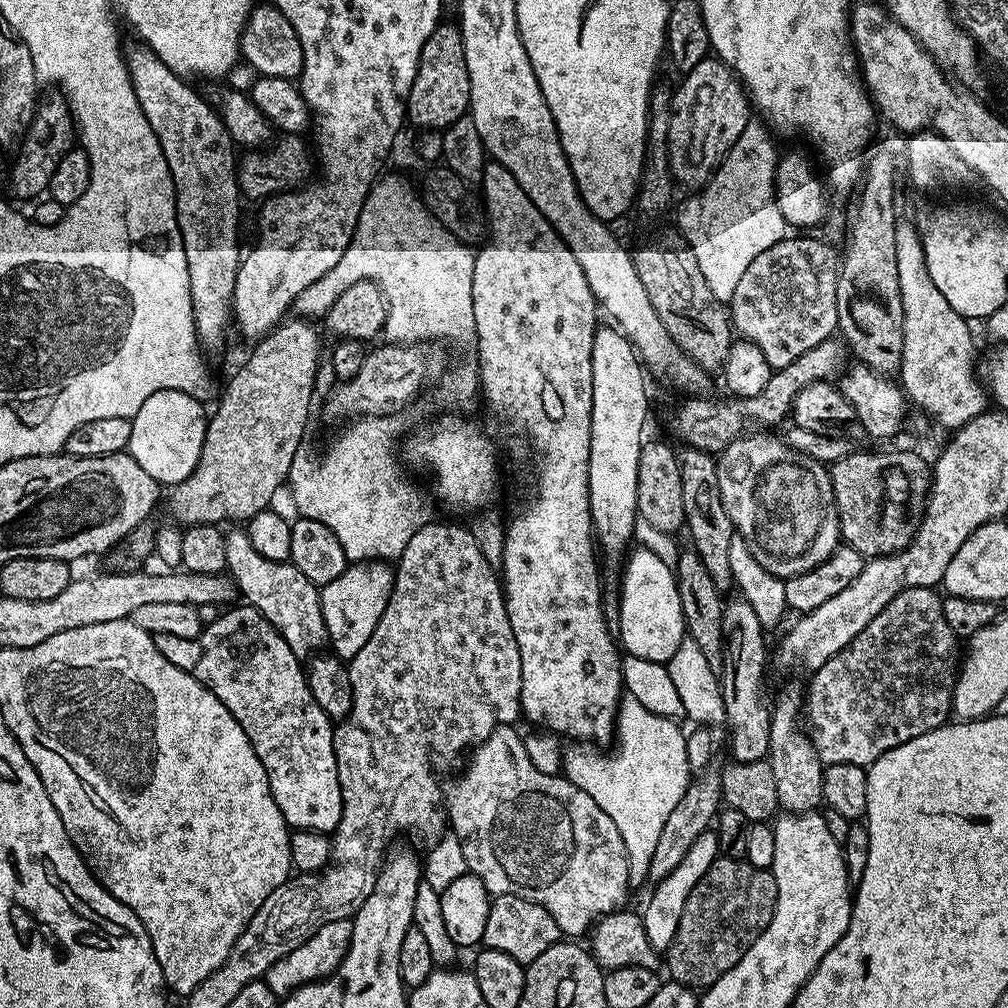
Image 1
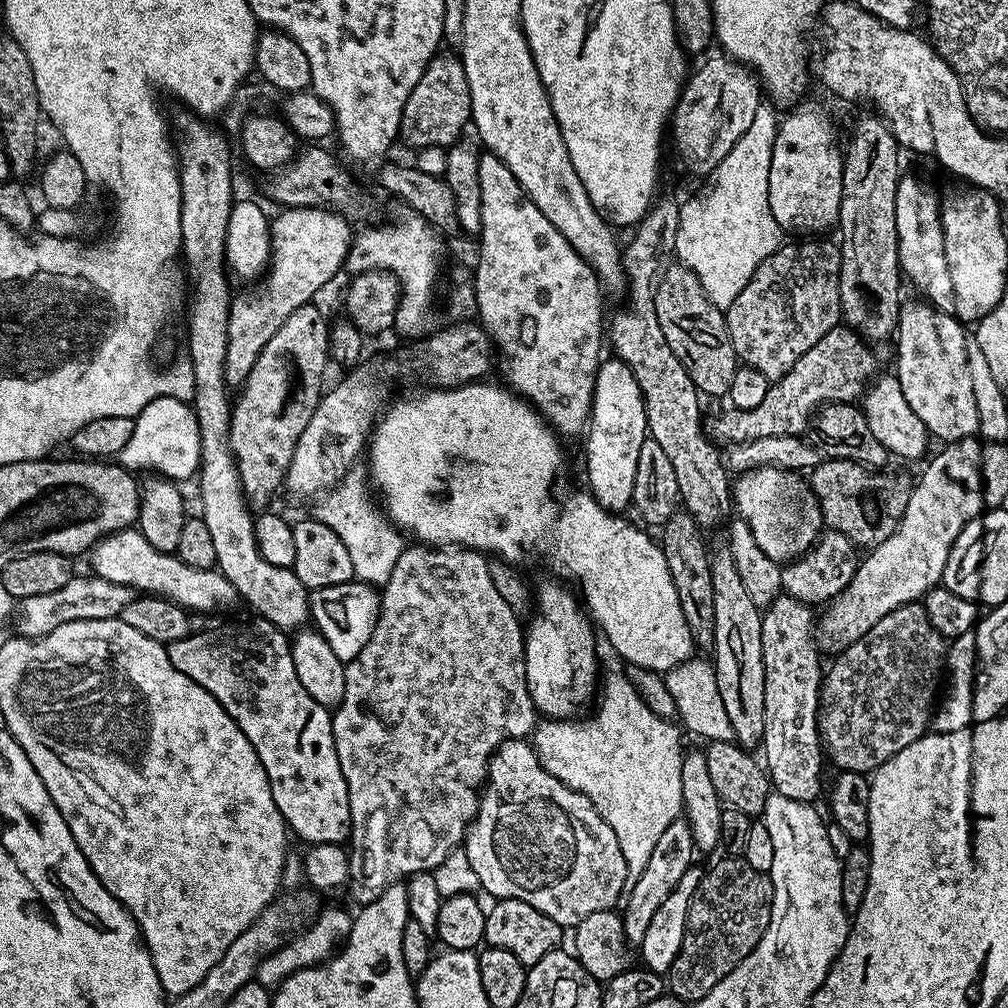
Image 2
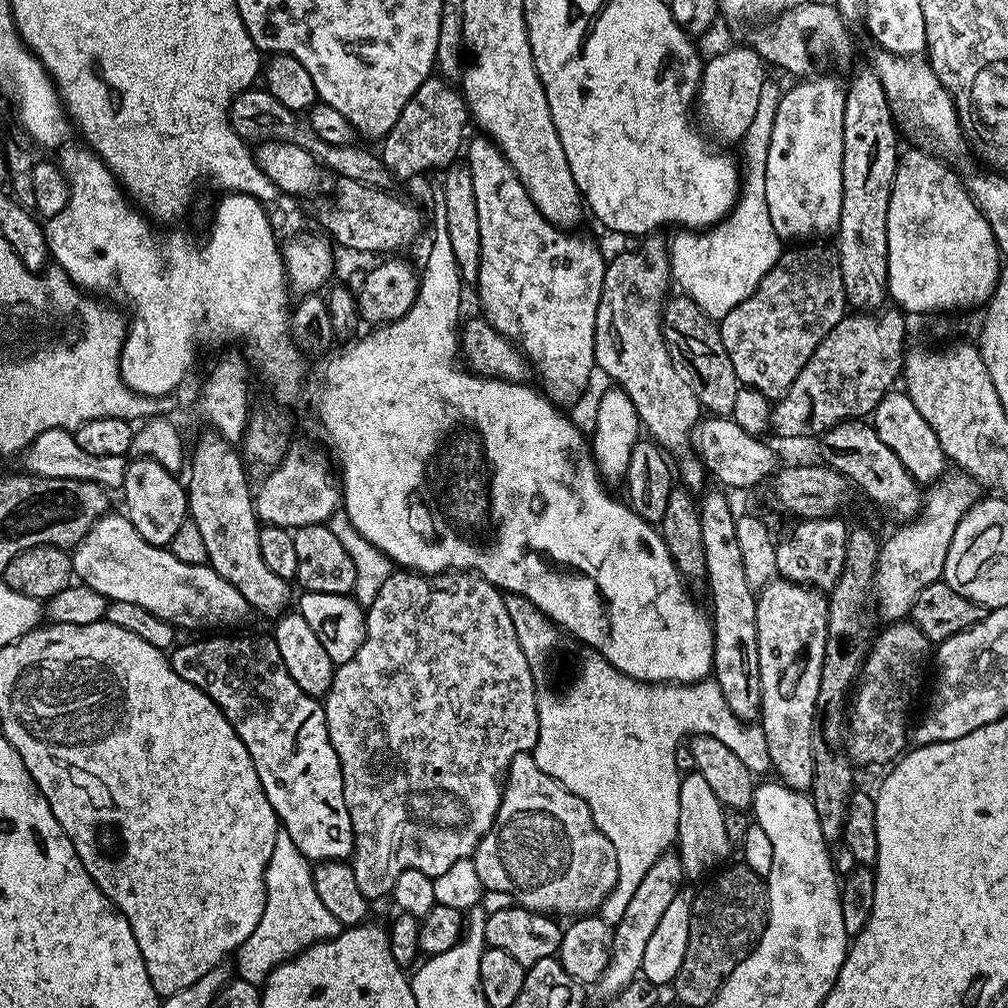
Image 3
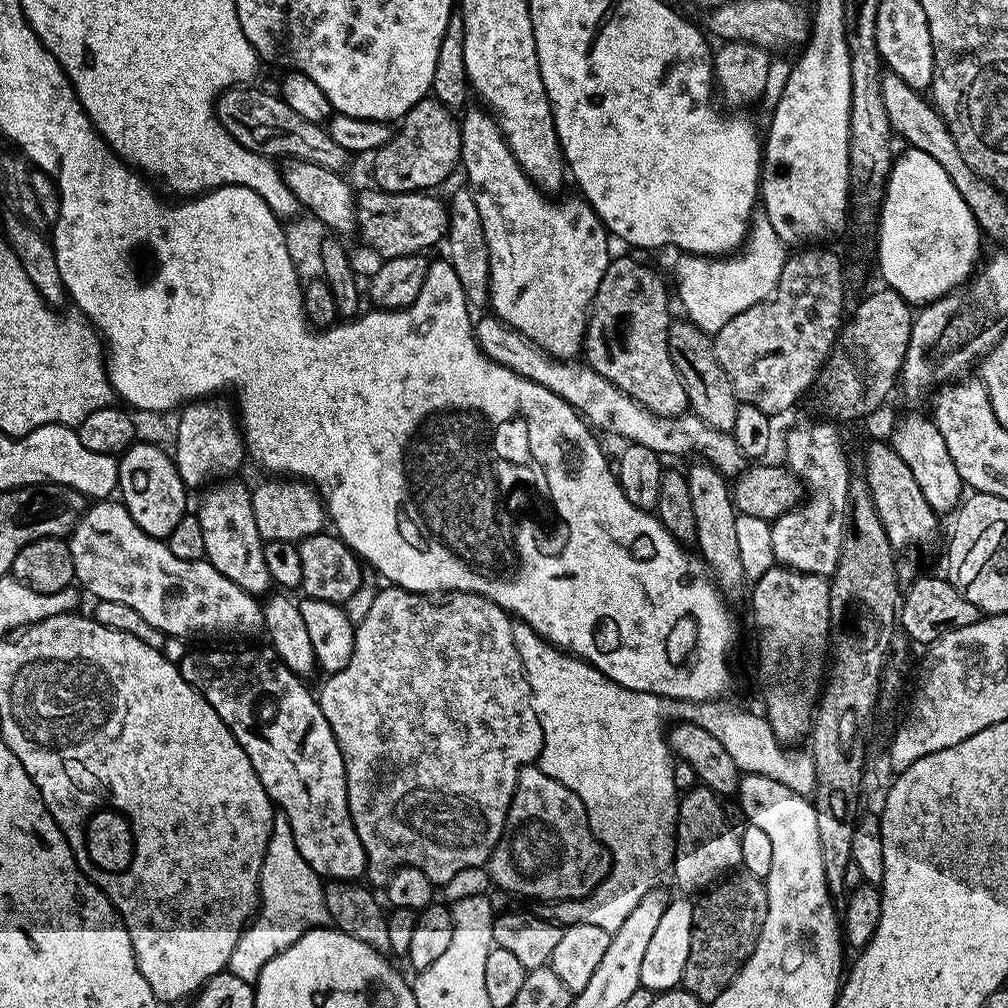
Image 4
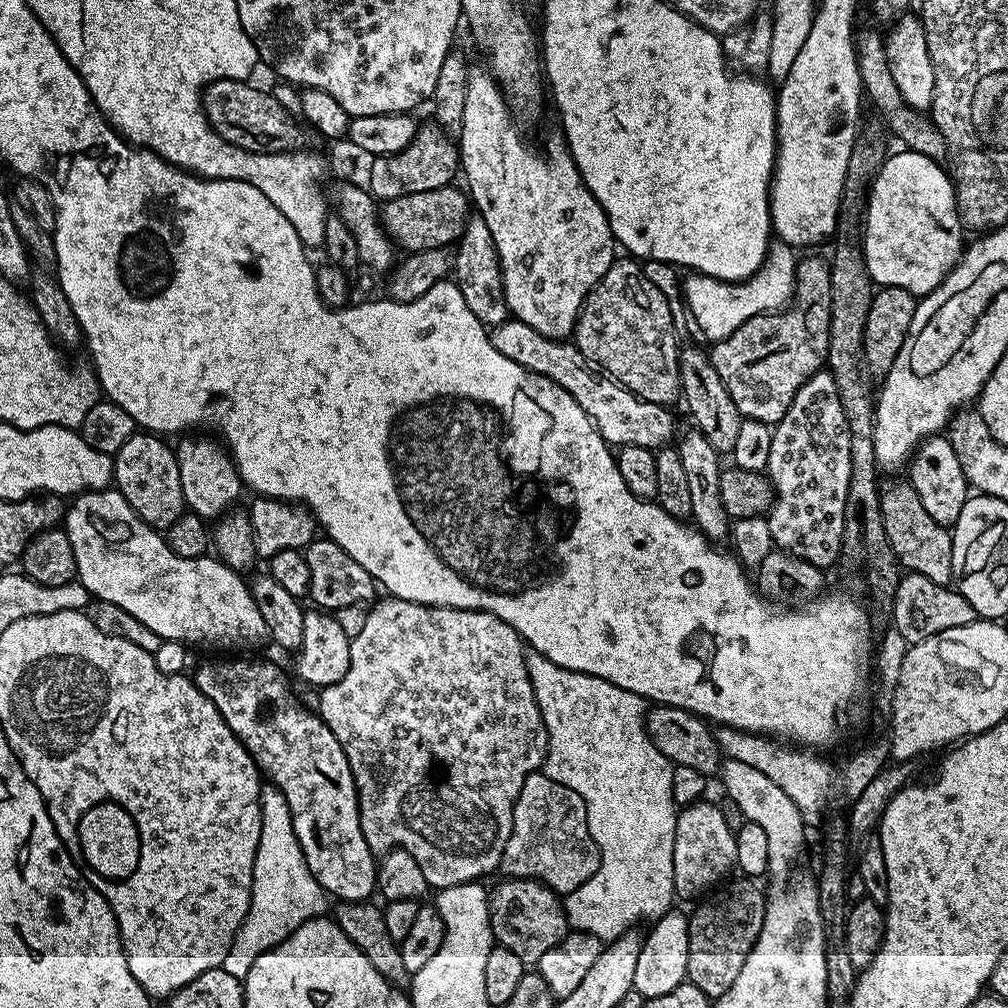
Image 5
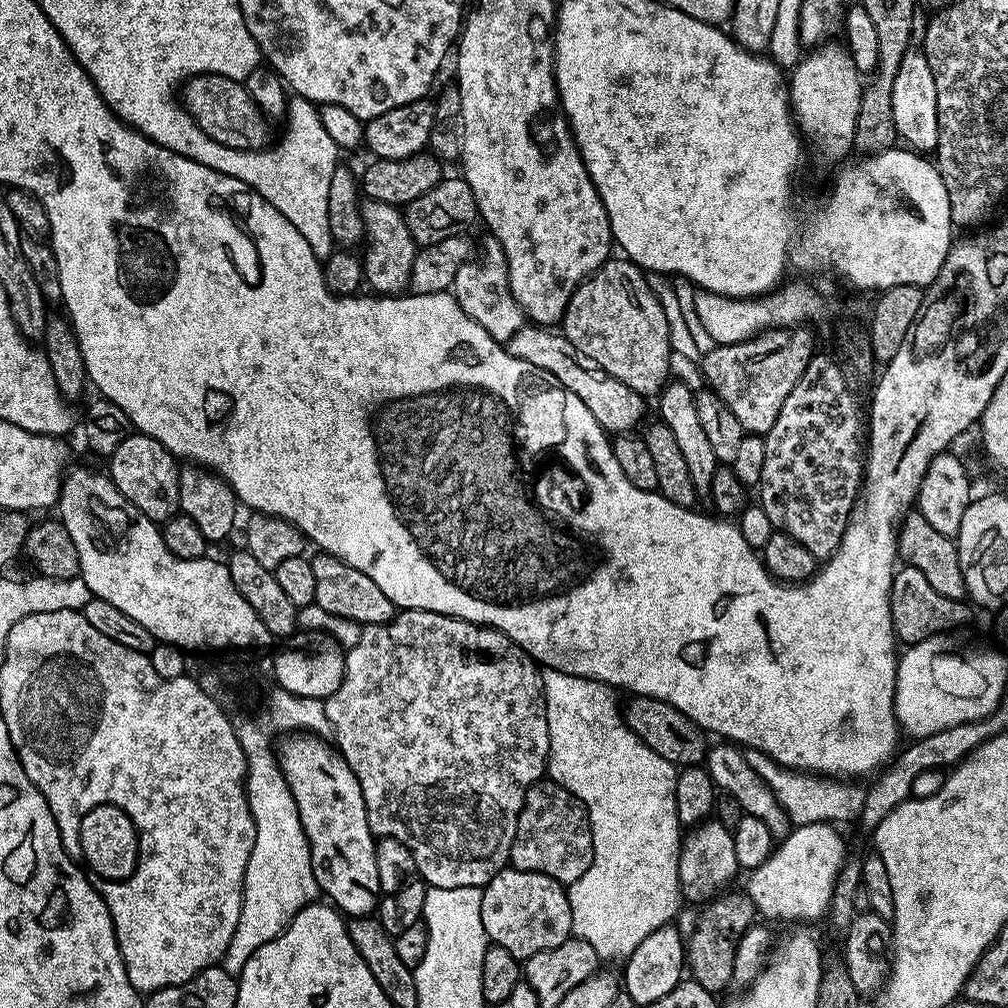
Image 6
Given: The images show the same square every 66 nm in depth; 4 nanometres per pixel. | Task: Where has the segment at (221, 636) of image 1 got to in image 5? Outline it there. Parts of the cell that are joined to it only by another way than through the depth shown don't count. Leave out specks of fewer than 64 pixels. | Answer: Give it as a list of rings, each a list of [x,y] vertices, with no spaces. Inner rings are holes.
[[[216,660],[213,664],[204,664],[197,670],[194,675],[194,682],[198,686],[198,690],[202,690],[202,694],[206,694],[206,698],[210,698],[210,702],[214,702],[214,706],[218,710],[218,714],[222,714],[222,718],[226,722],[226,726],[230,726],[230,730],[238,739],[243,742],[244,749],[252,756],[256,767],[260,769],[265,777],[270,779],[271,787],[277,788],[278,791],[286,798],[286,806],[290,806],[290,814],[294,822],[294,834],[298,838],[298,842],[304,851],[306,858],[306,866],[310,866],[310,874],[314,874],[314,878],[321,884],[325,893],[329,897],[335,898],[337,901],[345,900],[368,900],[371,892],[377,891],[376,886],[376,870],[378,860],[370,850],[370,846],[366,844],[366,838],[362,834],[362,826],[359,825],[360,803],[356,797],[356,783],[352,777],[350,770],[350,762],[346,762],[346,754],[342,750],[342,746],[338,742],[338,738],[334,738],[334,734],[330,730],[330,726],[326,726],[326,722],[315,711],[312,712],[308,708],[303,708],[296,701],[296,696],[292,693],[292,688],[288,685],[288,680],[284,677],[284,672],[276,664],[271,664],[268,660]]]

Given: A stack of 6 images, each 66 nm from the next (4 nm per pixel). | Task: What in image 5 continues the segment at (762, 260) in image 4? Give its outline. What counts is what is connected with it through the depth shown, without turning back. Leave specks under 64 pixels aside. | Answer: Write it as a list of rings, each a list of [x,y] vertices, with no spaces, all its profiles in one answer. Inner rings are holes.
[[[772,246],[768,249],[768,258],[765,264],[747,280],[735,284],[731,280],[719,280],[699,274],[688,274],[684,284],[688,293],[684,300],[686,311],[694,316],[699,329],[705,335],[705,341],[715,342],[734,334],[744,320],[755,316],[762,316],[769,312],[783,309],[793,299],[796,291],[794,279],[793,249],[787,246]]]

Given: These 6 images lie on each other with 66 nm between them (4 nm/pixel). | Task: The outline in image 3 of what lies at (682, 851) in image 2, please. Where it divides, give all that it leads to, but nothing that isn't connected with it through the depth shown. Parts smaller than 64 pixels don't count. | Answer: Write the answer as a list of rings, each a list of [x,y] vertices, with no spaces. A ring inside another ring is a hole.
[[[676,850],[664,852],[650,866],[650,871],[642,877],[642,883],[638,885],[638,891],[630,897],[630,903],[626,905],[622,918],[615,924],[612,930],[612,949],[606,970],[600,975],[598,988],[604,991],[605,997],[617,996],[630,981],[637,979],[642,958],[646,955],[646,945],[650,942],[650,934],[658,927],[662,913],[674,902],[674,894],[678,894],[685,883],[680,855]]]

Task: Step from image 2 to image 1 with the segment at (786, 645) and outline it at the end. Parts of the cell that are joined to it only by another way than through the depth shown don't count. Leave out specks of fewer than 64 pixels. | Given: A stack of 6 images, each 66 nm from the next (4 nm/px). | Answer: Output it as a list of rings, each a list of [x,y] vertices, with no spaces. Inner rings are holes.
[[[788,688],[772,704],[769,752],[766,757],[770,770],[774,770],[774,786],[778,789],[778,802],[785,813],[815,812],[824,804],[822,774],[824,764],[812,745],[811,735],[802,726],[801,689]]]

